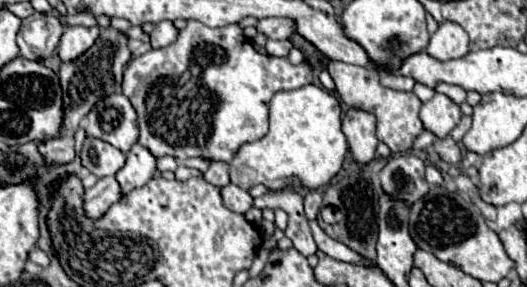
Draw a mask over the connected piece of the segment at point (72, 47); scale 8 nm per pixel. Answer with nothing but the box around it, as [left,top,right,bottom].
[59,27,99,61]

